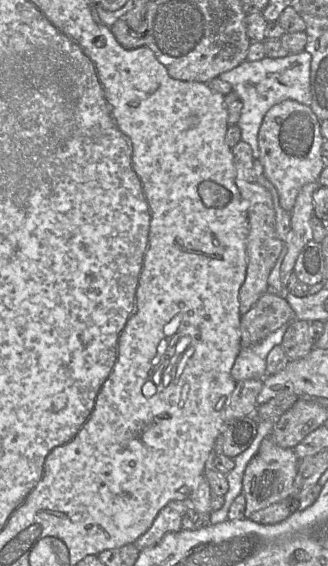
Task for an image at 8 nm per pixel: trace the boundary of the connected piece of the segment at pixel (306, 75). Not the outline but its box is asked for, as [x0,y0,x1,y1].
[219,50,312,159]

